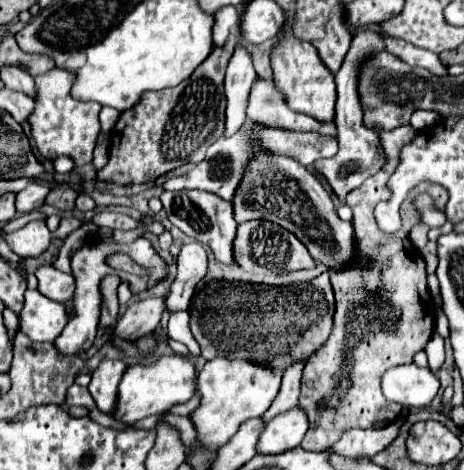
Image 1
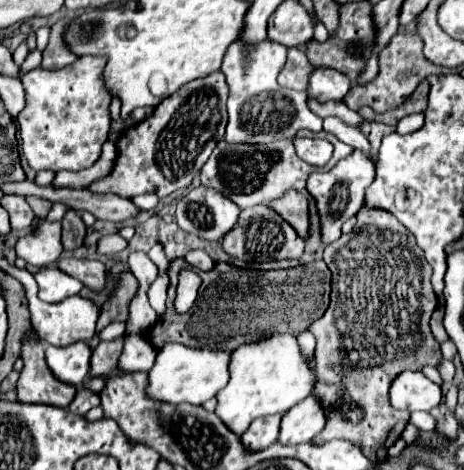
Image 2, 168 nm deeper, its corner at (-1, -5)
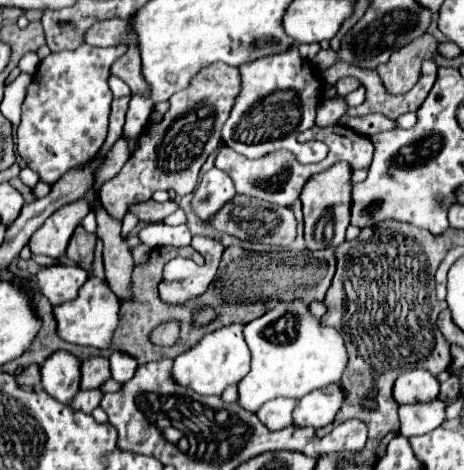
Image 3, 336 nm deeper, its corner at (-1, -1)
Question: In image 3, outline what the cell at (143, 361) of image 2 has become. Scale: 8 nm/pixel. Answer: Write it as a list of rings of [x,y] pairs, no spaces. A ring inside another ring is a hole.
[[[114,355],[110,357],[110,371],[112,371],[112,379],[126,383],[128,379],[134,377],[136,371],[136,363],[134,359],[126,359],[126,355]]]

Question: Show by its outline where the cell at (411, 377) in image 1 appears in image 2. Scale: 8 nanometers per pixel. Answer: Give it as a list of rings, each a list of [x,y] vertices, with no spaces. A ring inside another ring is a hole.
[[[404,371],[390,385],[390,403],[400,411],[430,411],[442,401],[440,385],[432,383],[420,371]]]

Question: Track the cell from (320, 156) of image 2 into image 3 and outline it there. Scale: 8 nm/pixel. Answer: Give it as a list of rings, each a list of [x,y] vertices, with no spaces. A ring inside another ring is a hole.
[[[296,51],[286,55],[270,55],[270,59],[258,59],[258,63],[246,63],[240,67],[242,91],[238,103],[222,127],[222,139],[228,147],[246,155],[248,159],[260,159],[280,149],[294,153],[300,163],[318,163],[326,157],[326,145],[320,141],[296,143],[296,137],[310,129],[316,119],[316,107],[322,95],[322,77],[316,67]]]

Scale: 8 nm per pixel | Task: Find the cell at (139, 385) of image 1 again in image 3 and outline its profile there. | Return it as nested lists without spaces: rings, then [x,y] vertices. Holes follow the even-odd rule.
[[[232,323],[214,333],[204,335],[204,339],[174,359],[174,379],[184,387],[190,387],[202,395],[220,395],[226,387],[238,385],[250,371],[250,349],[244,341],[244,323]]]

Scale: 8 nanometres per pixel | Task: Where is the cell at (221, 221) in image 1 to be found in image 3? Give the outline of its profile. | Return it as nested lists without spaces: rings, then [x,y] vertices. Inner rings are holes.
[[[212,167],[202,177],[198,189],[194,191],[192,207],[194,207],[196,215],[200,215],[206,221],[206,219],[210,219],[210,215],[216,215],[220,211],[220,207],[222,207],[222,203],[226,203],[226,199],[232,199],[234,195],[236,195],[236,191],[234,191],[234,183],[232,183],[230,175],[226,175],[226,171]]]

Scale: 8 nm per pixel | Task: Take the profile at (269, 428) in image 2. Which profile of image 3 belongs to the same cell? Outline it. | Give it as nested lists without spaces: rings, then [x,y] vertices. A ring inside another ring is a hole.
[[[288,397],[272,399],[260,407],[258,417],[262,419],[262,423],[266,423],[266,427],[270,427],[272,431],[278,431],[282,427],[292,425],[292,411],[296,403],[298,403],[296,399],[288,399]]]

